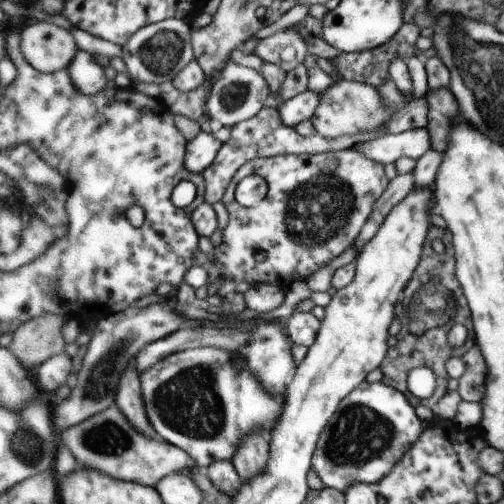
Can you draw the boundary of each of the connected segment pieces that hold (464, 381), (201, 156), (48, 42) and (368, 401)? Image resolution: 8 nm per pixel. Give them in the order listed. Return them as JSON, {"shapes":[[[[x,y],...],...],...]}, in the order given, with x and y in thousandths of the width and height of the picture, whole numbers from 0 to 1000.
{"shapes":[[[[948,685],[937,687],[915,710],[925,734],[901,760],[903,774],[917,796],[950,800],[964,778],[964,718],[952,702]]],[[[405,260],[369,286],[369,331],[385,345],[399,345],[421,321],[437,294],[437,282]]],[[[75,42],[40,63],[44,111],[73,141],[103,147],[149,119],[153,83],[135,58],[103,44]]],[[[722,756],[710,772],[698,774],[641,853],[619,931],[647,966],[681,974],[685,982],[704,960],[744,966],[815,897],[843,853],[845,839],[798,776],[758,756]]]]}

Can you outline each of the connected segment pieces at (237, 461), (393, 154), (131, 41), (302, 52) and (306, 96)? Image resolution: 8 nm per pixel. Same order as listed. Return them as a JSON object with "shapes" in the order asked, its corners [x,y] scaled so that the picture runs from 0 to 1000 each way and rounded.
{"shapes":[[[[504,853],[500,861],[484,865],[468,909],[460,909],[460,921],[480,952],[504,952],[508,940],[520,940],[528,933],[536,905],[532,869],[520,861],[520,853]]],[[[827,254],[790,266],[766,266],[758,272],[710,282],[700,292],[742,321],[770,325],[786,321],[794,310],[829,317],[845,298],[855,294],[855,274],[845,254]]],[[[331,36],[312,46],[298,46],[276,56],[242,91],[240,113],[250,127],[252,149],[260,167],[274,163],[341,163],[345,153],[377,119],[385,105],[377,75],[381,54],[367,40]]],[[[554,60],[532,75],[514,77],[504,107],[528,125],[558,131],[569,143],[583,139],[611,111],[611,87],[587,60]]],[[[607,179],[562,202],[552,212],[552,226],[563,250],[581,254],[595,246],[599,238],[619,234],[627,226],[627,216],[635,210],[635,185]]]]}

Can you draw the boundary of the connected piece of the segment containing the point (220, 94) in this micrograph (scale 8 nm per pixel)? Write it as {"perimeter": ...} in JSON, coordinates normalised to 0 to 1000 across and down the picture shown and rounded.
{"perimeter":[[[454,123],[442,143],[431,151],[431,159],[419,177],[419,190],[409,210],[409,230],[431,238],[440,250],[464,250],[474,242],[492,238],[512,226],[524,212],[524,194],[536,187],[532,167],[516,141],[480,127]]]}

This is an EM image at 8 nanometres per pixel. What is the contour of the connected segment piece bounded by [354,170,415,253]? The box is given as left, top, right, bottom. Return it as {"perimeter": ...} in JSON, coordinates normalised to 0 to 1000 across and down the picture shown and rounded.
{"perimeter":[[[821,337],[804,345],[790,345],[760,389],[752,393],[744,407],[742,421],[736,423],[734,437],[722,446],[720,460],[712,464],[712,472],[702,480],[710,502],[718,496],[720,488],[738,476],[740,468],[750,460],[750,452],[770,423],[786,409],[813,379],[823,371],[821,365]]]}

